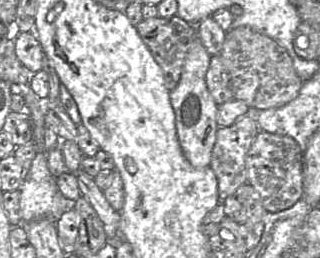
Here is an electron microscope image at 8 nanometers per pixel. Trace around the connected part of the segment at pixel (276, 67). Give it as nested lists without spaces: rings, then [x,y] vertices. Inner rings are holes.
[[[250,27],[227,31],[220,56],[230,75],[234,98],[244,101],[251,110],[279,108],[299,94],[303,82],[287,51],[274,39]]]

